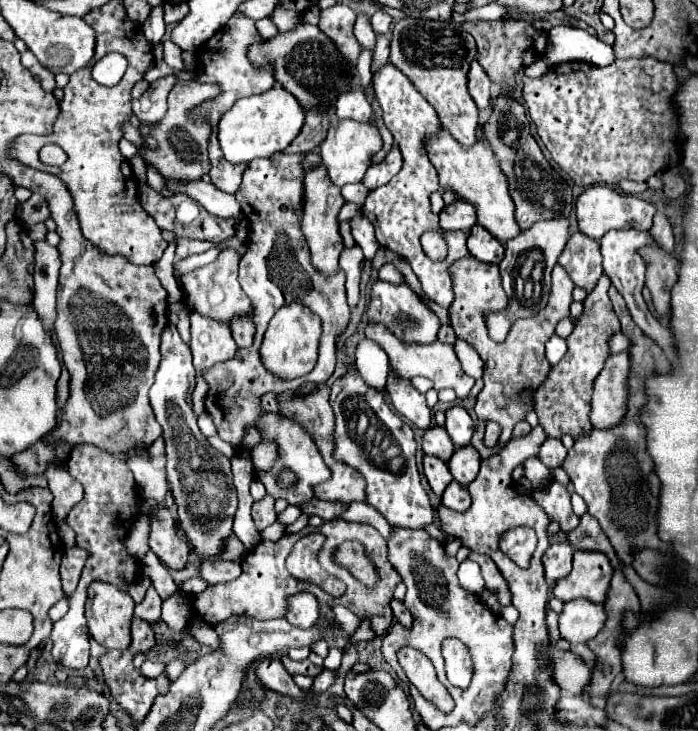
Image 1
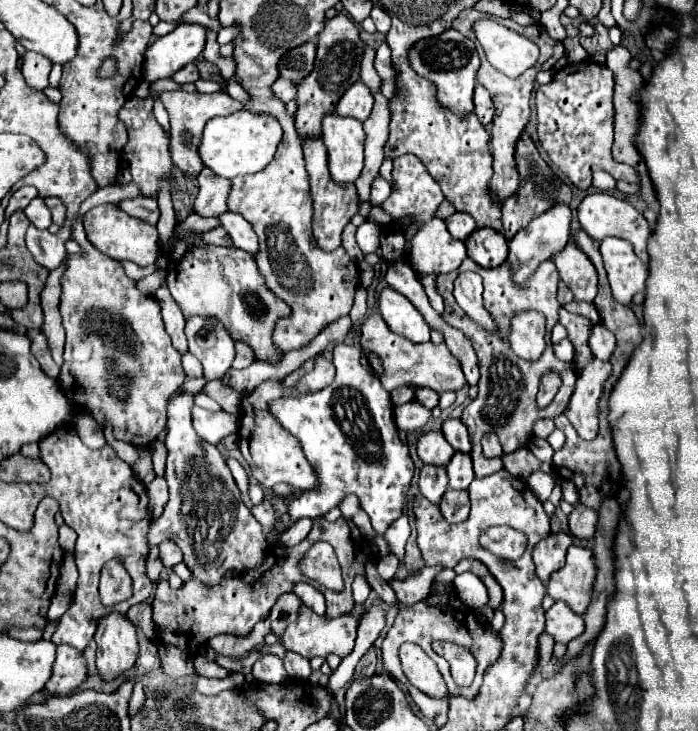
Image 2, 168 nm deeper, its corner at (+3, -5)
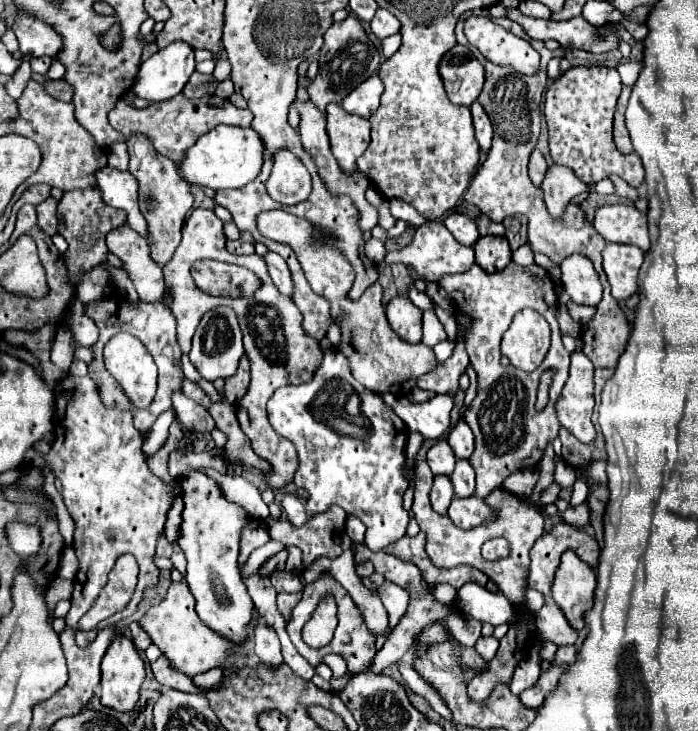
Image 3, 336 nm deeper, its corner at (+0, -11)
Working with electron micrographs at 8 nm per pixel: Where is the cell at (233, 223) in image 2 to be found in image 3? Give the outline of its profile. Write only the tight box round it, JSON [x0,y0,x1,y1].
[265,253,293,297]

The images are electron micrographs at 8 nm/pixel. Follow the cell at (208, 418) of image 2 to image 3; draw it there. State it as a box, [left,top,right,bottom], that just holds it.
[171,391,215,433]

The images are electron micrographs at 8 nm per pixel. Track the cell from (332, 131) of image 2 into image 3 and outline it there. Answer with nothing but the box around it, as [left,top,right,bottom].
[327,103,369,173]

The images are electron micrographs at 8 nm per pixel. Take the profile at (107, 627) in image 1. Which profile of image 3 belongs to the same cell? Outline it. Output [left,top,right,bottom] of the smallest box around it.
[101,635,145,713]

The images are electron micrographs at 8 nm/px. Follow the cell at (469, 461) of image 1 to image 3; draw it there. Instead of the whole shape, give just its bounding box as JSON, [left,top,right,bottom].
[451,461,475,497]

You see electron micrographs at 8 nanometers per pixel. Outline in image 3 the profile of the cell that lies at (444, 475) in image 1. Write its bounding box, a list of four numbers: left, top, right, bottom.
[431,475,455,515]

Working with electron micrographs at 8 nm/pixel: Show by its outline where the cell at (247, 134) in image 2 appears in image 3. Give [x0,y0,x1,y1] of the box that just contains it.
[177,125,263,191]

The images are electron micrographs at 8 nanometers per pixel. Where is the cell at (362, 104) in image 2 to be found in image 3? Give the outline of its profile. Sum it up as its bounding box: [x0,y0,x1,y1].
[343,75,383,119]

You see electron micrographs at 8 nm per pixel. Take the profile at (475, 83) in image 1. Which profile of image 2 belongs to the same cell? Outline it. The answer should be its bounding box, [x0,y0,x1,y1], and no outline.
[474,85,494,125]

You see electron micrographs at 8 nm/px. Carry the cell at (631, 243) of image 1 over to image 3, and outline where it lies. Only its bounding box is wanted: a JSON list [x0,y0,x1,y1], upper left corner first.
[603,243,645,301]

